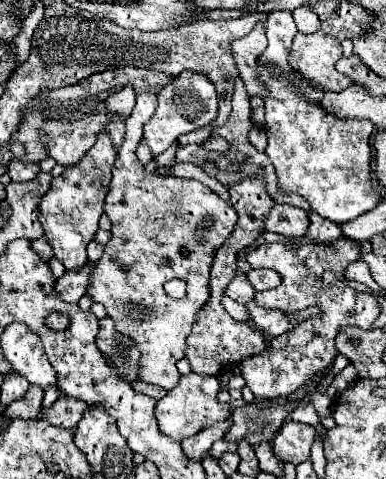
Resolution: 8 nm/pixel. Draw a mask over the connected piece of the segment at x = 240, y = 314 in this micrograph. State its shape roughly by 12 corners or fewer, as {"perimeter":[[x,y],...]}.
{"perimeter":[[227,298],[221,300],[223,308],[233,320],[245,322],[245,306]]}

